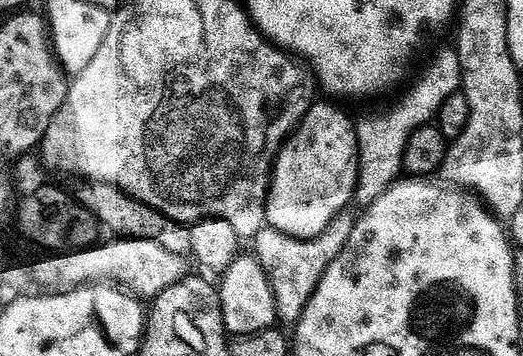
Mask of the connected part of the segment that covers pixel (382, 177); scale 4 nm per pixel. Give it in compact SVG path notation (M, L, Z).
M457 47L446 48L422 73L418 81L379 116L370 116L367 120L358 120L358 183L352 197L359 209L366 209L383 196L389 188L399 183L402 171L402 154L408 138L417 128L425 128L430 120L454 95L459 95L461 87L461 57Z

